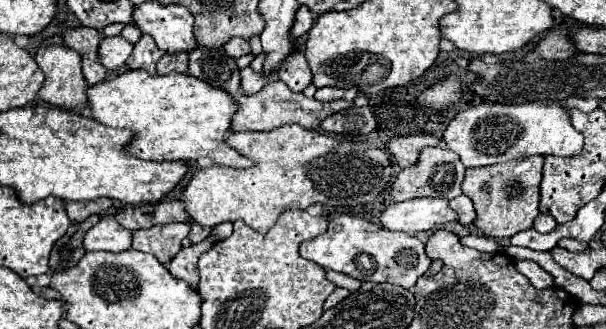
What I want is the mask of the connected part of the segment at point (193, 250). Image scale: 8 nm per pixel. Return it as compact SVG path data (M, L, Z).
M226 224L226 226L222 226L222 228L214 228L212 236L208 236L208 238L202 240L200 244L192 244L192 246L190 246L190 240L186 238L182 244L188 246L188 248L182 248L182 250L172 258L172 262L170 262L170 266L168 266L170 274L176 276L176 278L180 278L180 280L186 280L190 286L198 286L198 266L196 266L196 262L198 262L200 254L202 254L204 250L208 250L216 240L230 236L230 232L232 232L232 224L230 224L230 226Z

